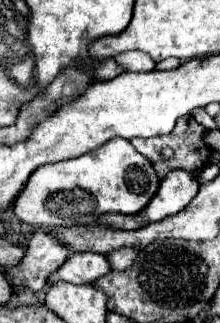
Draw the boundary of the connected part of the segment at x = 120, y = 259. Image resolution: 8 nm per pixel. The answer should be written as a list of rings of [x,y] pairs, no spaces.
[[[120,248],[120,250],[110,252],[108,256],[110,256],[112,270],[126,270],[126,268],[130,268],[130,264],[136,258],[136,254],[138,254],[138,248]]]

